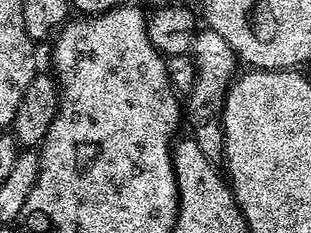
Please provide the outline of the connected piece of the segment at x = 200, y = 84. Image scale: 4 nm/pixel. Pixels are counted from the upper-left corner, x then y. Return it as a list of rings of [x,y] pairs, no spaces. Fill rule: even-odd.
[[[207,26],[202,27],[202,32],[200,29],[194,35],[191,55],[197,73],[195,82],[183,104],[183,116],[187,124],[189,120],[190,126],[193,127],[191,139],[195,142],[195,146],[199,146],[199,150],[203,150],[203,154],[207,154],[207,158],[212,164],[220,165],[225,158],[225,135],[221,125],[223,106],[229,93],[229,87],[233,85],[234,79],[238,75],[239,61],[228,42]]]

